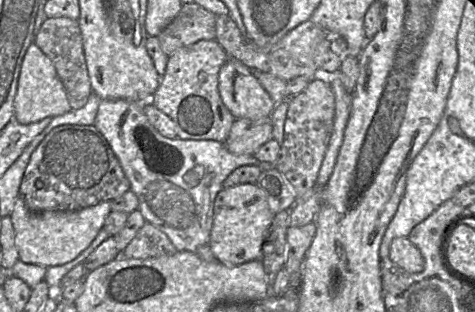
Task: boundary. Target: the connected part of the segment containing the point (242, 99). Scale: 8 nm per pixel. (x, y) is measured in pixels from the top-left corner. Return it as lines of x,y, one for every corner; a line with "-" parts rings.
233,57
220,69
219,93
235,119
270,119
276,106
255,70

